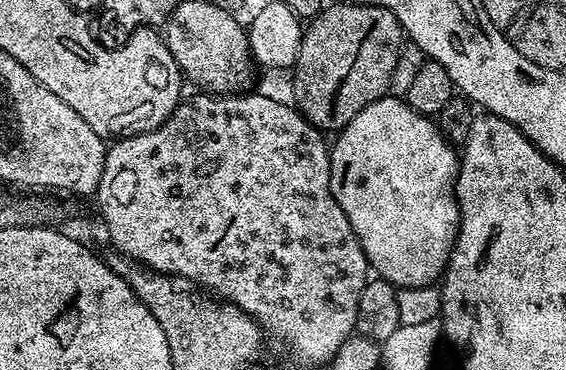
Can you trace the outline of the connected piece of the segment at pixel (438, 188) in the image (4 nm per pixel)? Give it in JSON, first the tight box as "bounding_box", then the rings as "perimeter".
{"bounding_box":[329,97,460,289],"perimeter":[[[384,97],[365,105],[334,139],[329,147],[331,192],[359,238],[370,270],[397,289],[434,284],[446,271],[447,258],[459,234],[455,182],[459,176],[460,152],[439,131],[439,124],[432,116],[415,111],[399,97]]]}

